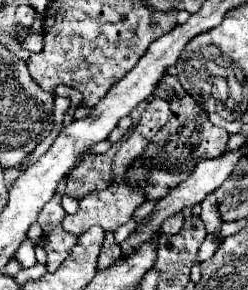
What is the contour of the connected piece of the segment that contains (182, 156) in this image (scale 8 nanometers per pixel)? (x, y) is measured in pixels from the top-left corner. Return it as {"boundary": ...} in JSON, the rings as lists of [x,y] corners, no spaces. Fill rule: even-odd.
{"boundary":[[[164,76],[154,90],[154,97],[162,98],[170,104],[170,110],[172,110],[172,116],[170,120],[166,122],[166,126],[158,132],[158,138],[144,150],[144,154],[132,162],[132,166],[128,168],[126,172],[126,178],[130,184],[134,186],[140,186],[144,192],[146,192],[146,198],[148,200],[158,200],[158,198],[164,198],[174,186],[178,186],[182,180],[186,180],[192,172],[192,168],[198,164],[198,160],[204,160],[204,158],[218,158],[222,152],[226,152],[226,144],[228,144],[228,138],[230,134],[224,132],[224,128],[216,128],[210,120],[208,120],[208,114],[192,100],[192,96],[188,96],[188,92],[184,92],[184,88],[180,88],[180,82],[176,80],[176,76]]]}

